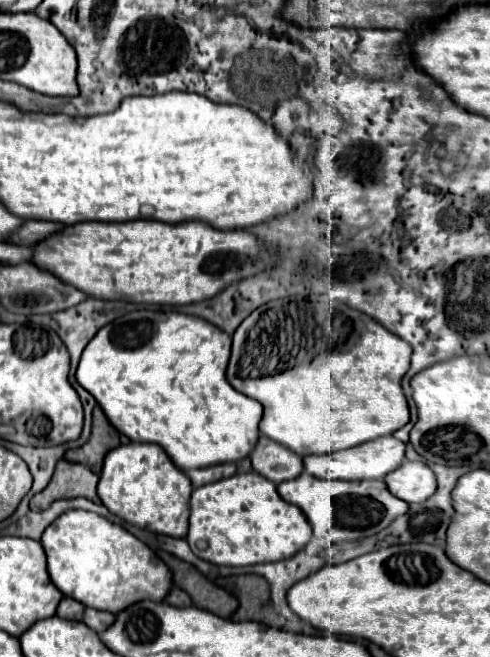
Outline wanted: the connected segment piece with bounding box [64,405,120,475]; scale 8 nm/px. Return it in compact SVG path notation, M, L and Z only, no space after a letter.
M96 405L94 407L94 413L92 413L92 435L90 435L88 443L84 443L78 449L66 451L64 457L68 461L74 461L74 463L84 463L96 475L100 475L104 457L106 457L106 453L110 449L114 449L114 447L120 445L118 439L120 439L120 433L110 425L110 421L102 413L102 409Z

